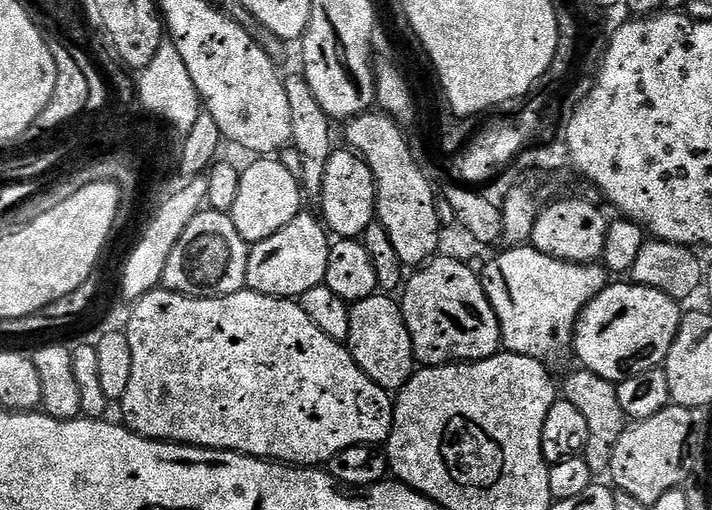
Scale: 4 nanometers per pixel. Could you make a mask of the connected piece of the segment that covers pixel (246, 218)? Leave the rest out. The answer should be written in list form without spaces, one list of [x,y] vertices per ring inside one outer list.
[[[256,158],[252,165],[241,171],[238,182],[238,196],[234,198],[231,218],[238,234],[249,245],[270,238],[270,234],[278,234],[282,226],[286,226],[296,216],[301,215],[302,185],[297,176],[276,158]]]

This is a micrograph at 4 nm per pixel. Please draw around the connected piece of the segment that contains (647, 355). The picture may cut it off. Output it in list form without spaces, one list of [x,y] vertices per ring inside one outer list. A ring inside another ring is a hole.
[[[625,282],[625,284],[609,283],[582,310],[576,323],[574,333],[574,353],[581,360],[583,367],[589,372],[598,374],[598,378],[606,378],[611,384],[621,384],[626,378],[634,378],[634,374],[642,374],[651,368],[659,368],[670,354],[670,346],[674,346],[674,338],[680,329],[682,319],[681,305],[672,300],[662,290],[647,288],[641,284]]]

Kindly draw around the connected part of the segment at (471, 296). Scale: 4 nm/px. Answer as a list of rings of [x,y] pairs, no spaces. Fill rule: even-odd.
[[[437,254],[427,264],[417,267],[412,277],[407,277],[403,285],[404,297],[398,303],[406,326],[410,330],[412,352],[417,361],[424,366],[438,364],[462,364],[474,360],[485,360],[501,351],[500,323],[484,293],[484,281],[468,264],[455,260],[452,256]]]

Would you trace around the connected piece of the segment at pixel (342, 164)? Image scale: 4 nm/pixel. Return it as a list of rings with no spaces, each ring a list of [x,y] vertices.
[[[351,150],[333,151],[326,166],[324,184],[320,188],[318,203],[324,211],[323,223],[336,238],[363,237],[366,226],[376,220],[376,183],[370,166]]]

